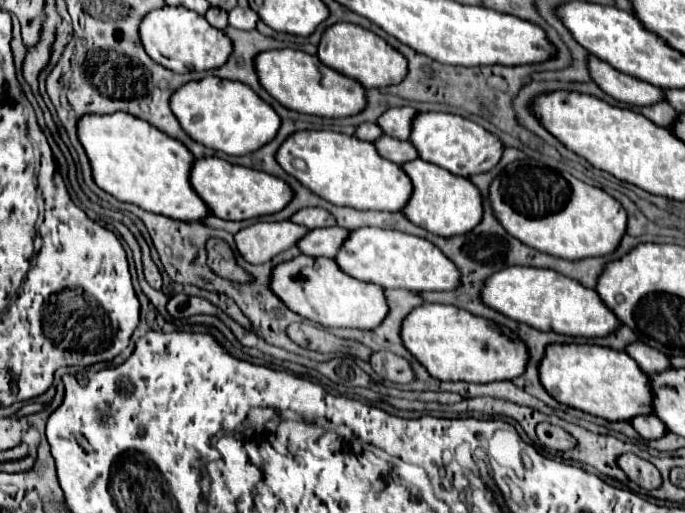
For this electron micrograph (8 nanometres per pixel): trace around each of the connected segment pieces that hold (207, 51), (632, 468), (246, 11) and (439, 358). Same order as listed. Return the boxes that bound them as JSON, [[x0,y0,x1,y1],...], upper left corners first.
[[140,6,234,72],[616,454,660,490],[228,8,258,30],[400,304,530,384]]

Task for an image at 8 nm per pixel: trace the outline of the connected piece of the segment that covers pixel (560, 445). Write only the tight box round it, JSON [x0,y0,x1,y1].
[536,422,576,450]

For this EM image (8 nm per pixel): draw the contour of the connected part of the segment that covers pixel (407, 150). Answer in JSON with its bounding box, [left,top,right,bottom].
[374,136,418,164]

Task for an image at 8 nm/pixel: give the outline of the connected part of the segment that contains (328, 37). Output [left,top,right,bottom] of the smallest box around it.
[318,22,408,88]

